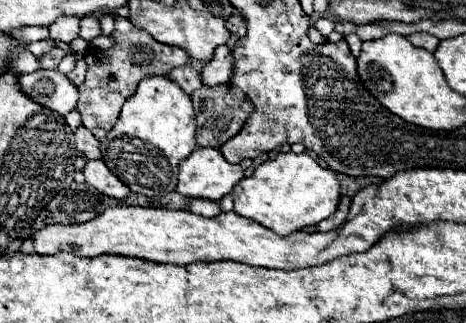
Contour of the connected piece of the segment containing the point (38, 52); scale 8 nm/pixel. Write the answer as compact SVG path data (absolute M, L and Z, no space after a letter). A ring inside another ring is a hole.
M47 39L47 41L35 41L35 43L29 45L29 51L31 51L35 57L43 57L45 53L49 53L49 49L51 49L53 45L55 45L55 43L53 43L51 39Z

